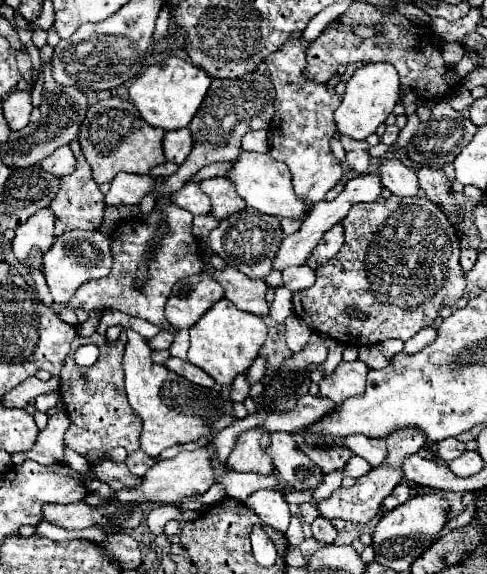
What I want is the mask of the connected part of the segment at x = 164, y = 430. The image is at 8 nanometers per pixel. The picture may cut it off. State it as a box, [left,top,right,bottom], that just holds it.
[123,328,227,456]

